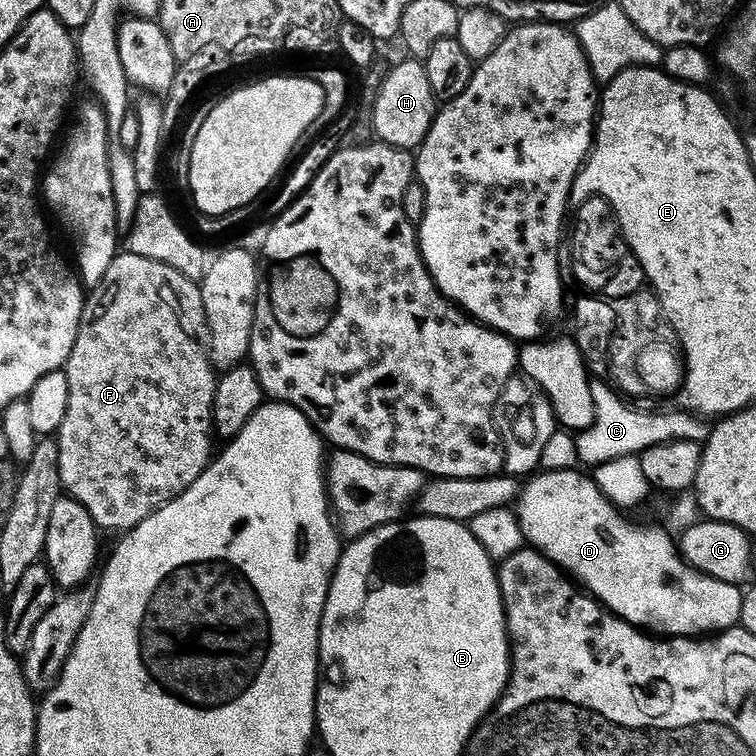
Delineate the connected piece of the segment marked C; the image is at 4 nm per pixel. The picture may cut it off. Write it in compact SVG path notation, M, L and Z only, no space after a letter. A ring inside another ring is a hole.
M600 378L592 380L592 397L594 398L592 425L575 433L574 436L577 458L581 465L597 466L620 456L635 456L650 446L658 446L662 442L671 440L689 440L695 444L707 440L710 424L705 417L698 416L695 412L662 412L659 410L644 412L648 410L633 406L627 399L617 395L607 383L604 385L602 381L604 380Z

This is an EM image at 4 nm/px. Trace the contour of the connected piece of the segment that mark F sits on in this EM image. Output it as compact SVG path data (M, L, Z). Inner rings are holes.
M127 250L117 251L116 257L106 266L106 274L97 284L91 285L84 301L82 318L78 326L78 334L74 338L74 346L70 350L70 358L65 362L63 372L70 386L70 399L66 402L66 415L62 417L62 426L54 434L58 446L58 474L61 489L73 496L82 506L86 506L86 514L96 523L97 529L115 534L123 534L137 528L151 512L157 512L166 502L170 502L178 494L182 494L204 473L214 456L212 440L212 399L218 379L217 369L212 366L212 357L208 355L208 323L206 310L202 306L202 294L197 281L186 274L179 273L166 262L155 261Z

